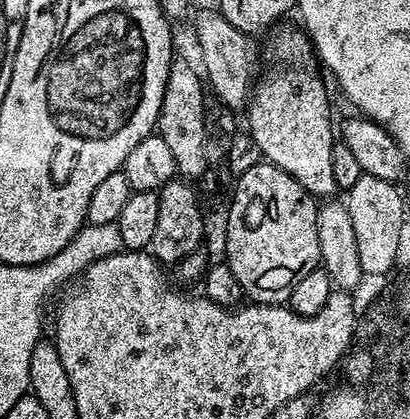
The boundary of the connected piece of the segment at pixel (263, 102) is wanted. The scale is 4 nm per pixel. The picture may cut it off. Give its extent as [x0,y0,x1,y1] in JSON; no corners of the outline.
[245,27,337,198]

